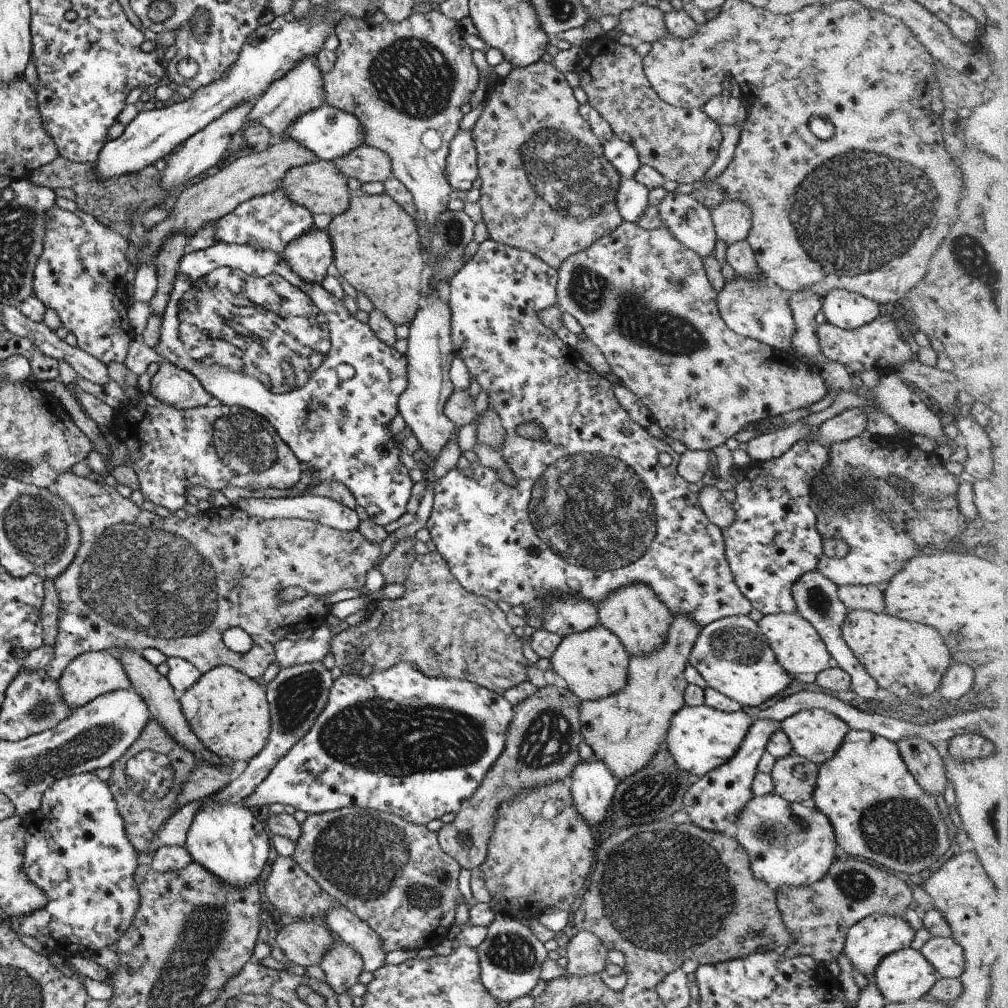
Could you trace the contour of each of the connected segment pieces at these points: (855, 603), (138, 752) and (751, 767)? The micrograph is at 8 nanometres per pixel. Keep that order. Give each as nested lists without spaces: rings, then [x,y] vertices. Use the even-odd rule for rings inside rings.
[[[843,585],[837,587],[837,596],[848,611],[884,612],[883,588],[875,585]]]
[[[151,719],[135,742],[110,766],[106,785],[124,822],[124,831],[138,853],[148,850],[149,841],[176,811],[180,787],[196,767],[197,760],[180,747],[157,721]]]
[[[754,719],[736,753],[716,769],[698,777],[684,794],[682,808],[689,816],[689,822],[706,831],[731,833],[739,811],[752,799],[751,783],[769,737],[779,730],[779,722],[767,719]]]

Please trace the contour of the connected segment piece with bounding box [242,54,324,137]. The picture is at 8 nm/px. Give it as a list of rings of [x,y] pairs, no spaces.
[[[315,54],[313,56],[308,56],[302,58],[301,61],[297,62],[294,67],[291,67],[285,74],[281,77],[276,78],[270,85],[264,90],[263,94],[255,100],[252,109],[246,116],[246,122],[242,125],[242,128],[249,122],[255,121],[267,127],[270,132],[270,136],[284,136],[287,128],[292,125],[300,116],[303,116],[306,112],[310,110],[315,110],[324,104],[324,90],[322,73],[318,69],[315,63]]]

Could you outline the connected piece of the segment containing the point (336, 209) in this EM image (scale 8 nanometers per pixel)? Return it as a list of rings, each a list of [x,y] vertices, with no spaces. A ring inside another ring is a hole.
[[[317,160],[289,169],[280,186],[295,204],[304,206],[311,214],[329,214],[334,217],[347,210],[352,193],[347,190],[347,177],[331,161]]]

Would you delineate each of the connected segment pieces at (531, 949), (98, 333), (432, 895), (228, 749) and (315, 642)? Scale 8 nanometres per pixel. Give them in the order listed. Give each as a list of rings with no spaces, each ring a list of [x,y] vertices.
[[[501,912],[494,913],[494,919],[486,928],[485,938],[476,951],[482,985],[495,1000],[503,1002],[527,996],[535,988],[541,964],[547,959],[545,946],[531,929],[515,917]]]
[[[57,206],[46,212],[42,251],[34,266],[32,292],[45,308],[51,308],[57,314],[61,326],[73,333],[77,346],[99,359],[105,366],[109,362],[124,362],[129,341],[134,337],[133,329],[127,321],[126,309],[118,300],[129,262],[125,257],[128,240],[97,222],[90,214],[79,211],[64,211]]]
[[[343,807],[327,811],[324,814],[307,814],[305,820],[299,825],[300,833],[298,839],[295,841],[294,852],[291,858],[301,867],[301,870],[305,874],[308,874],[318,884],[323,892],[333,897],[339,904],[357,916],[358,919],[366,922],[367,926],[370,926],[379,935],[382,942],[382,949],[385,952],[391,952],[391,950],[417,951],[424,947],[432,949],[433,946],[437,946],[442,940],[445,940],[445,936],[454,922],[453,915],[455,914],[455,907],[457,904],[461,904],[461,902],[464,903],[463,897],[459,889],[457,889],[457,874],[461,868],[453,857],[449,857],[448,854],[445,854],[439,848],[435,832],[429,831],[423,825],[404,821],[397,815],[357,807]]]
[[[219,665],[203,673],[191,688],[183,692],[178,703],[192,733],[208,751],[224,761],[244,760],[247,762],[263,748],[270,729],[268,702],[264,691],[258,680],[250,679],[230,666]]]
[[[325,624],[313,628],[297,642],[287,639],[275,643],[275,659],[279,669],[293,665],[321,661],[330,650],[329,629]]]

